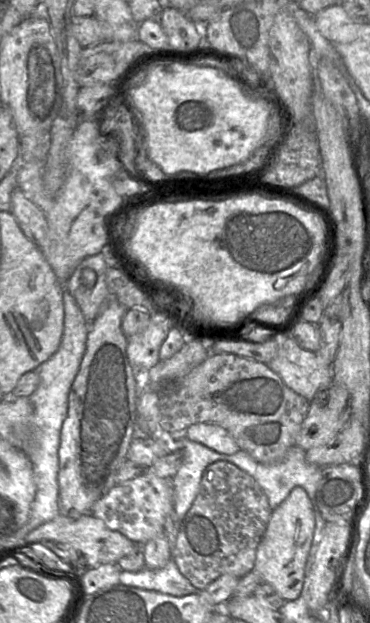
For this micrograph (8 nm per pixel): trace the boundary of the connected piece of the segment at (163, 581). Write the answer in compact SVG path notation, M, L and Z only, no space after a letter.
M170 559L167 565L160 569L143 568L138 572L121 571L119 584L145 590L153 590L173 596L185 596L198 592L191 582L179 571L176 563Z

